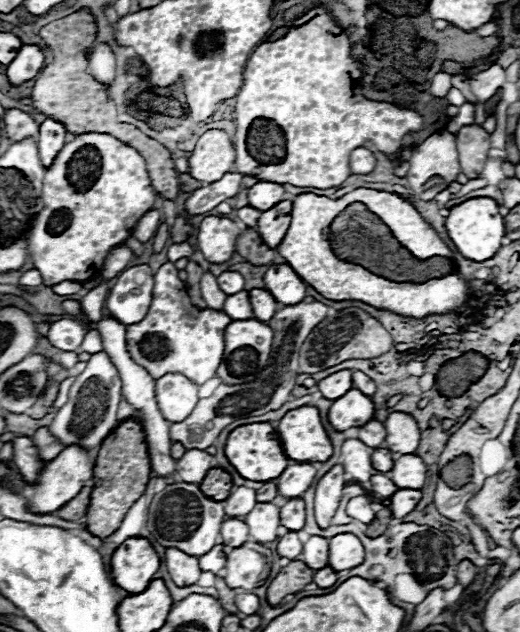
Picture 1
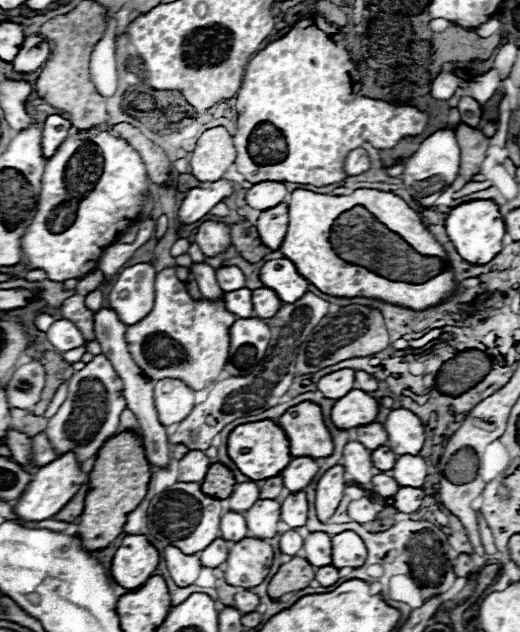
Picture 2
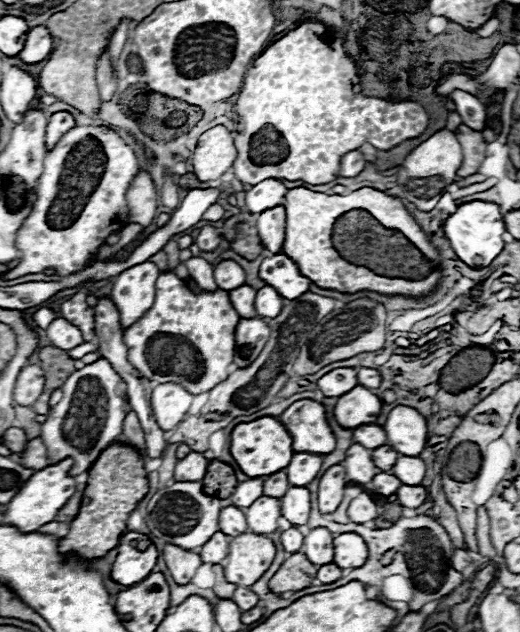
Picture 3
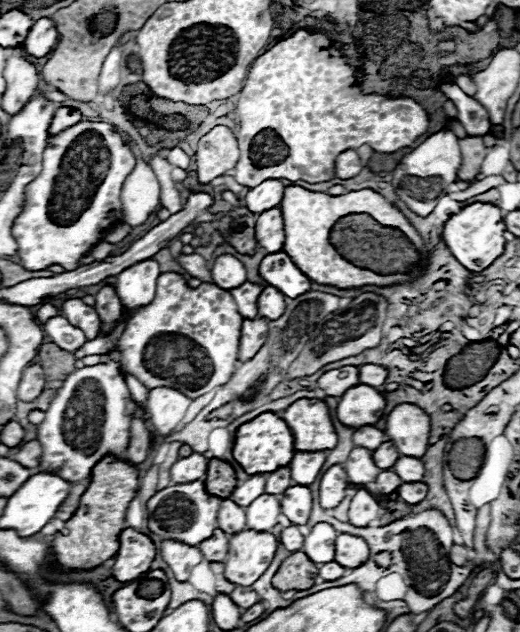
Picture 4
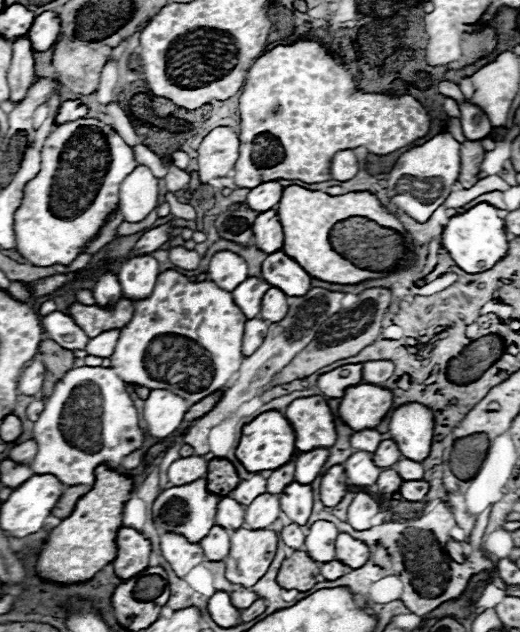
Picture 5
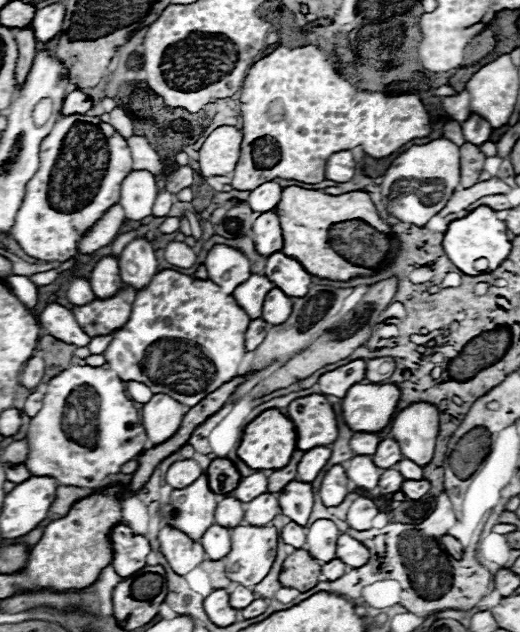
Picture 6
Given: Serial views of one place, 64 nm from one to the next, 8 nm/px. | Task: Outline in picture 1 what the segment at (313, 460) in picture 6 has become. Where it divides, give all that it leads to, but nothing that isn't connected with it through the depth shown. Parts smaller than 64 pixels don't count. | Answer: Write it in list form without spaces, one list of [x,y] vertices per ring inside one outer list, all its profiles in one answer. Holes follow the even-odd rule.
[[[292,462],[286,468],[286,472],[282,472],[282,476],[278,476],[278,480],[276,480],[278,494],[286,500],[298,498],[310,488],[314,476],[316,476],[316,468],[312,464]]]

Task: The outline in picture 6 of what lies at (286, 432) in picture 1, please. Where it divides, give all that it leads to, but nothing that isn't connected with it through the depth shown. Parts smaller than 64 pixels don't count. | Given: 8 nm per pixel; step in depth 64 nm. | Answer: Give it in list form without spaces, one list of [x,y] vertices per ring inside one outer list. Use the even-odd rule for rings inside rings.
[[[310,394],[292,400],[286,408],[286,416],[296,428],[296,448],[304,452],[314,446],[328,446],[338,438],[332,404],[322,394]]]

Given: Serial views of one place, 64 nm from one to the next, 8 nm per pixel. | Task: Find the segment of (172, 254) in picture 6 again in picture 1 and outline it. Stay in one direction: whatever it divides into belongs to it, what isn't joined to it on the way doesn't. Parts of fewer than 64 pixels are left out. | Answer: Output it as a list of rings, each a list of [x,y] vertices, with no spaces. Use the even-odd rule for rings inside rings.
[[[210,272],[202,274],[200,290],[202,290],[202,298],[204,298],[204,302],[206,302],[206,306],[210,310],[222,310],[224,308],[226,294],[218,288],[218,282],[216,282],[216,278]]]

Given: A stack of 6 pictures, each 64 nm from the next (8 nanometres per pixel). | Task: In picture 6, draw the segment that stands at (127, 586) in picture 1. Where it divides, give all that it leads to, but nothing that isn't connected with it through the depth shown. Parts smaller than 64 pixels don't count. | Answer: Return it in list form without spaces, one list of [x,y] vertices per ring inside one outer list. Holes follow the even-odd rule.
[[[118,524],[112,530],[112,546],[114,560],[112,566],[118,576],[126,578],[146,566],[146,556],[150,552],[150,544],[144,536],[134,534],[126,524]]]

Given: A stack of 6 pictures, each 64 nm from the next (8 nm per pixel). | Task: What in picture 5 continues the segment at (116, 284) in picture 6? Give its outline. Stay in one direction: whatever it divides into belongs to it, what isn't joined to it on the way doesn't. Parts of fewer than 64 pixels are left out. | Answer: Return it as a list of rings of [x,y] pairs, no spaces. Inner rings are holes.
[[[112,270],[98,276],[96,288],[94,288],[94,298],[100,308],[112,308],[122,298],[122,288]]]

